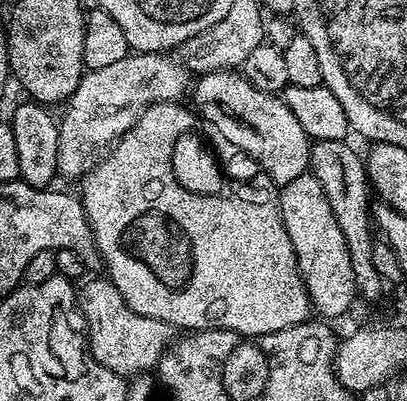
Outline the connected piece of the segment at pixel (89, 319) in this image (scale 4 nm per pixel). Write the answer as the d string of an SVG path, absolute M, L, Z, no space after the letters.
M91 278L77 296L77 308L85 325L92 358L101 362L101 366L113 370L119 378L134 378L150 373L158 365L163 351L172 347L171 325L157 318L145 318L145 314L137 314L127 305L125 298L121 298L117 286L113 286L110 280L95 279L99 278Z

